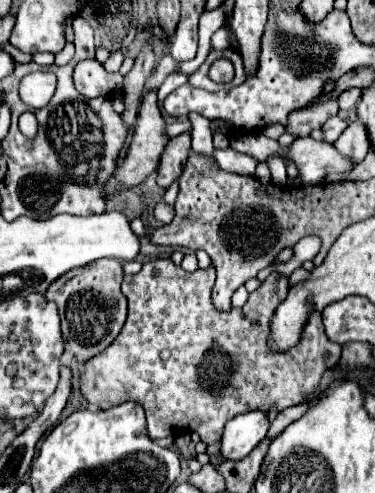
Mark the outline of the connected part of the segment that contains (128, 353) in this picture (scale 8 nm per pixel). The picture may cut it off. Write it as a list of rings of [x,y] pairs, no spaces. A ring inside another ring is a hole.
[[[169,258],[167,260],[151,260],[147,264],[143,264],[141,272],[135,274],[135,276],[125,276],[123,280],[123,292],[127,296],[127,302],[129,302],[129,314],[127,314],[127,322],[125,322],[125,328],[121,328],[121,336],[117,336],[117,340],[113,340],[113,344],[109,344],[109,348],[105,348],[105,352],[101,352],[101,356],[93,356],[91,360],[85,362],[83,366],[83,372],[81,372],[81,394],[87,398],[87,402],[91,404],[97,404],[101,410],[107,410],[107,408],[113,408],[125,400],[133,400],[137,404],[143,406],[145,410],[145,416],[147,416],[147,428],[149,428],[149,436],[153,440],[159,440],[159,438],[167,438],[167,436],[175,436],[177,430],[187,430],[187,432],[197,432],[201,436],[201,440],[205,444],[211,444],[215,442],[217,438],[221,438],[223,434],[223,426],[229,418],[237,416],[237,414],[243,414],[243,412],[249,412],[249,410],[265,410],[265,412],[271,412],[271,410],[277,410],[281,412],[283,408],[287,406],[295,406],[303,400],[307,400],[319,386],[321,382],[321,376],[327,368],[333,368],[339,358],[341,358],[341,346],[331,342],[329,338],[325,338],[325,330],[323,330],[323,324],[321,324],[321,314],[319,312],[313,312],[305,330],[303,330],[303,336],[301,336],[301,342],[291,350],[291,352],[285,352],[285,354],[273,354],[267,350],[267,334],[269,334],[269,320],[275,312],[275,308],[285,300],[287,292],[289,292],[289,284],[287,284],[287,278],[281,276],[279,272],[271,272],[269,278],[261,284],[259,290],[255,290],[253,294],[249,294],[249,300],[243,308],[231,308],[229,312],[221,312],[213,306],[211,302],[211,288],[215,284],[215,268],[209,266],[205,270],[195,270],[195,272],[185,272],[183,268],[175,266]]]

